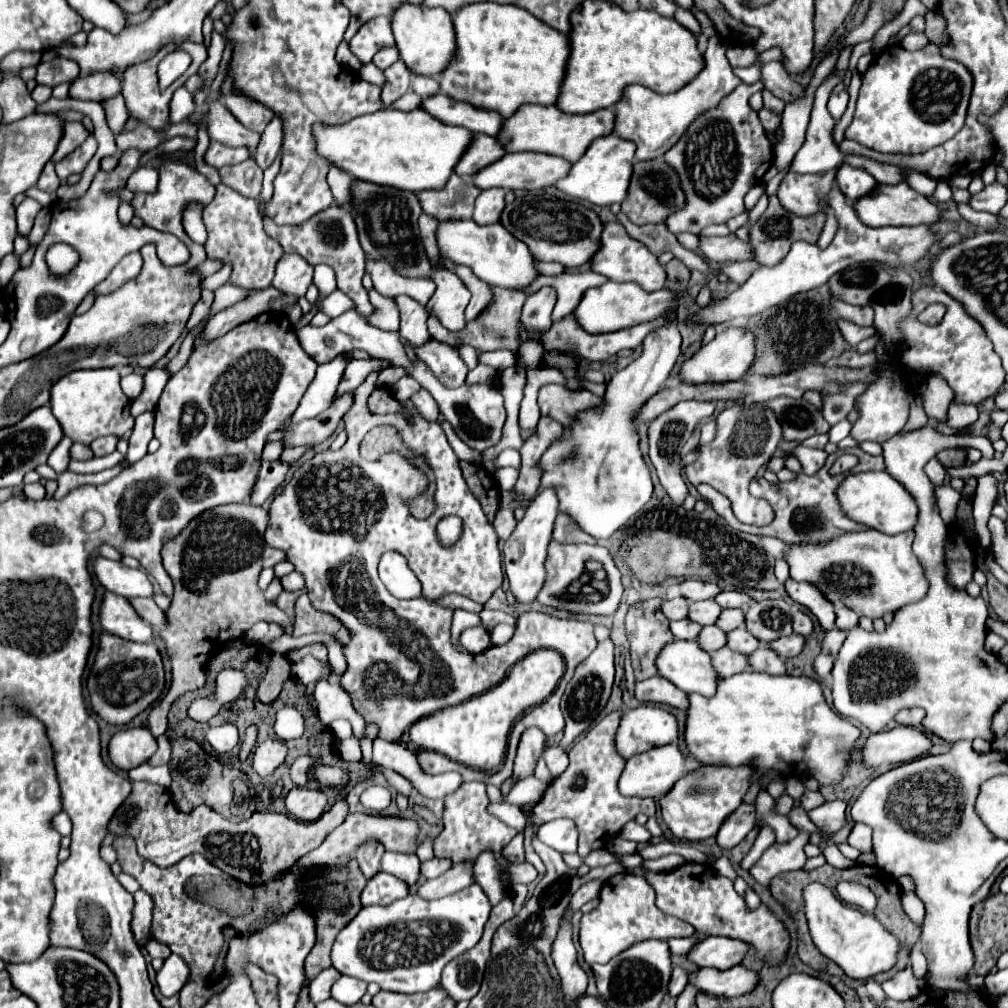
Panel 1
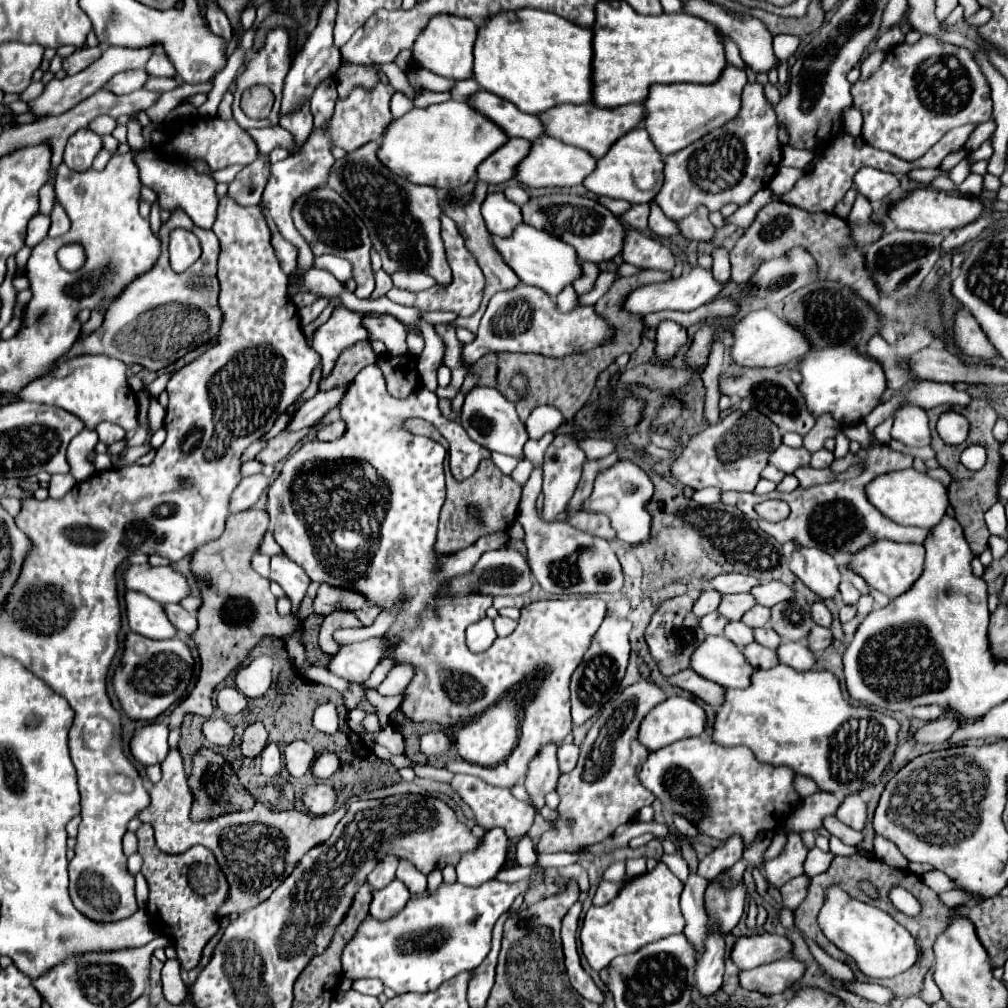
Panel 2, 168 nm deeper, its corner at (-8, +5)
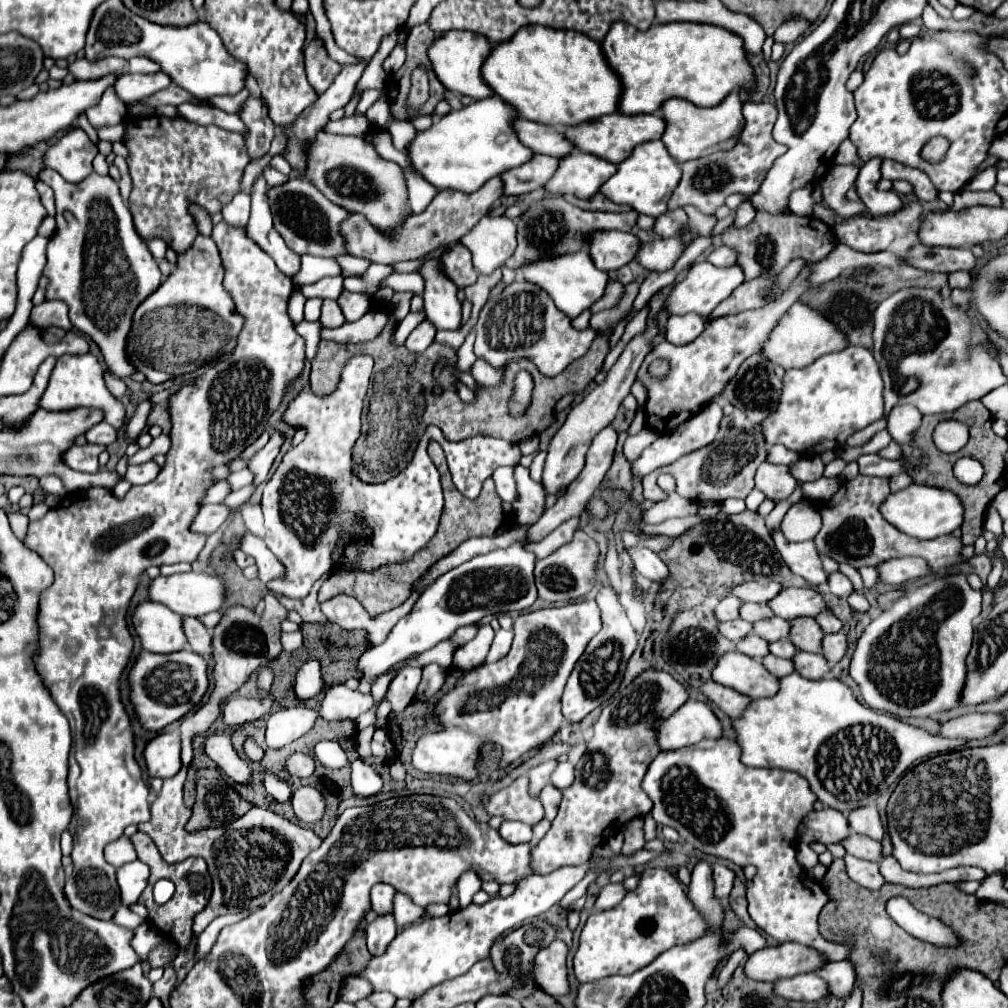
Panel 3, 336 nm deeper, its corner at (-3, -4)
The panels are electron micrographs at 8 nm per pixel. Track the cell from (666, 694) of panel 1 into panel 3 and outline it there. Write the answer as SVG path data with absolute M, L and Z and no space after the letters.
M707 682L701 686L701 692L713 700L727 716L731 718L739 718L739 714L743 714L743 710L753 702L751 698L747 698L745 694L739 694L737 690L729 690L727 686L721 686L717 682Z

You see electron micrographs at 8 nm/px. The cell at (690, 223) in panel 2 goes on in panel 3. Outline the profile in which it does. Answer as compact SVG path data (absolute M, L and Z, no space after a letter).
M683 208L679 210L669 210L665 214L661 214L657 220L655 220L655 226L653 226L653 232L659 234L661 238L671 238L679 232L679 228L687 224L687 214Z

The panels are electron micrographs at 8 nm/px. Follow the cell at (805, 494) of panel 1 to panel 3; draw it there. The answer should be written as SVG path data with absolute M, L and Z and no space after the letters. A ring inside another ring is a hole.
M859 474L857 478L841 484L839 492L821 508L823 530L815 538L819 554L831 556L837 562L851 564L853 568L879 566L885 560L903 558L903 556L927 558L927 562L933 570L945 570L959 562L965 562L961 556L961 550L963 550L961 538L949 534L949 536L939 536L935 540L917 540L917 538L911 538L903 532L899 532L895 526L891 526L881 516L879 506L887 500L887 494L889 494L887 482L889 482L887 478L869 478L869 476ZM917 550L921 550L921 552L917 552ZM933 550L937 550L937 552L933 552ZM947 550L949 550L949 566L947 566Z

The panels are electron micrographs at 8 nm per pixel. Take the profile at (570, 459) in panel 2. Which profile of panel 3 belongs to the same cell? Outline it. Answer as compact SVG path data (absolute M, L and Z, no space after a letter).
M653 318L651 322L647 322L645 330L641 334L637 334L635 338L631 338L625 346L625 350L621 352L619 360L615 362L615 366L607 372L607 378L597 384L589 394L583 396L581 402L577 402L565 424L561 426L561 430L553 436L551 444L549 444L549 454L547 454L547 462L545 462L545 472L543 472L543 486L547 490L547 494L555 494L559 488L565 488L569 486L577 476L579 472L583 470L583 464L585 464L585 454L589 450L589 444L591 440L607 426L611 424L611 420L615 418L623 398L629 394L633 382L637 380L637 372L645 360L645 356L651 352L651 340L659 334L659 322Z

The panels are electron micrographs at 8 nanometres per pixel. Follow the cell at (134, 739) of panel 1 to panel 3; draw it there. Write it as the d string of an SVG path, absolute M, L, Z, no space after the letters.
M179 732L159 734L145 746L143 756L145 756L151 776L157 776L157 778L175 776L183 766Z

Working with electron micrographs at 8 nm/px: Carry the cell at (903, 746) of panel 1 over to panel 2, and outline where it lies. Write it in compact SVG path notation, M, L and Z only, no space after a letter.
M936 719L936 721L928 721L924 727L920 727L916 733L914 733L914 739L918 743L924 743L924 745L936 745L936 743L946 743L952 733L958 729L958 721L954 719Z

